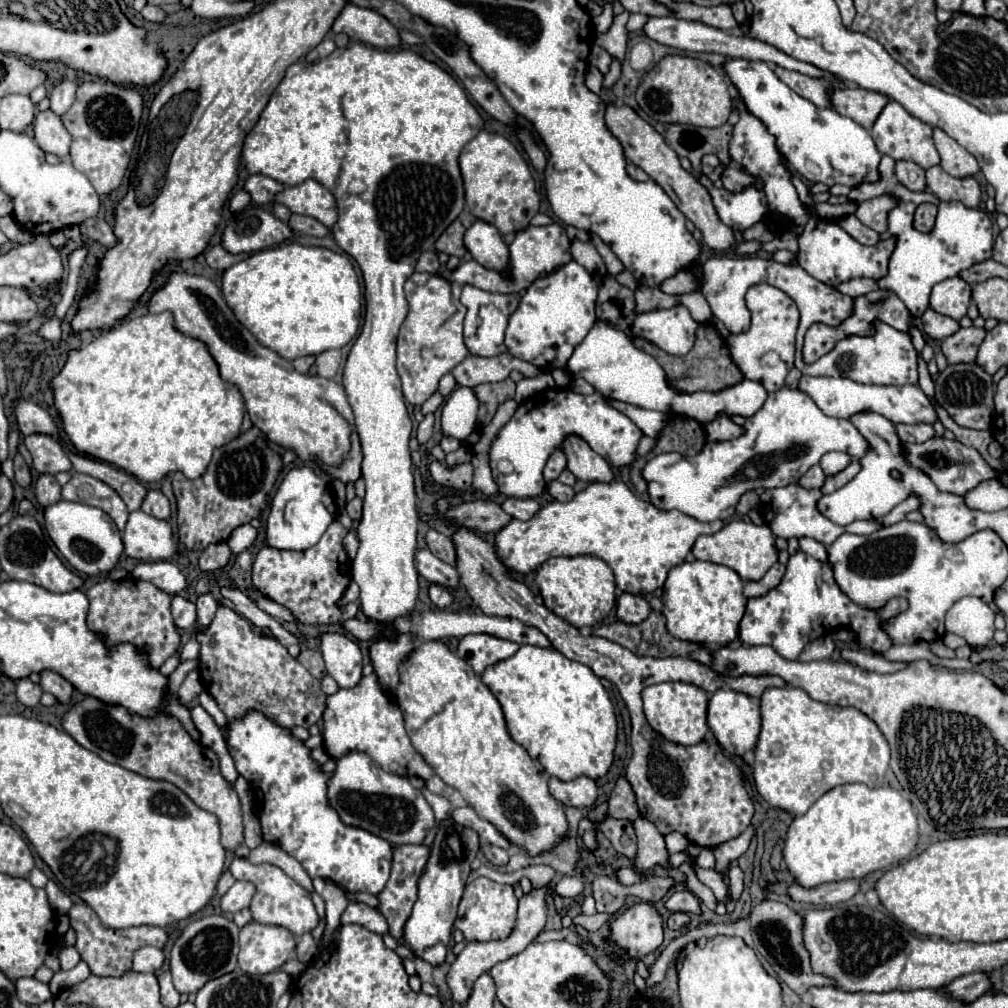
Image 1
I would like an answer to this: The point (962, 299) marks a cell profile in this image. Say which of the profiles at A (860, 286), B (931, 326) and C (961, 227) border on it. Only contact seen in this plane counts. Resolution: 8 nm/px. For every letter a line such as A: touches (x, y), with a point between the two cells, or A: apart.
A: apart
B: touches (943, 314)
C: touches (938, 283)

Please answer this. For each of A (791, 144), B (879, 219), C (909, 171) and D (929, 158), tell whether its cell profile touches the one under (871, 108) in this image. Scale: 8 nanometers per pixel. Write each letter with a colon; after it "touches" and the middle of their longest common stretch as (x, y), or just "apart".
A: touches (851, 119)
B: apart
C: apart
D: touches (879, 115)

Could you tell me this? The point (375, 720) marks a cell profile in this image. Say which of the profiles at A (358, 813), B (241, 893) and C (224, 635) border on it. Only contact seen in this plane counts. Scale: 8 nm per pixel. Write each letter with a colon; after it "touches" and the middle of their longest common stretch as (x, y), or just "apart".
A: touches (375, 763)
B: apart
C: touches (324, 711)

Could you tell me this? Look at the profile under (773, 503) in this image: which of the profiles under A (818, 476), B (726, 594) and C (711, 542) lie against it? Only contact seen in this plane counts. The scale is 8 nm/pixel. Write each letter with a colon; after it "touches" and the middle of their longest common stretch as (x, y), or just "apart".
A: touches (807, 488)
B: apart
C: touches (770, 529)

